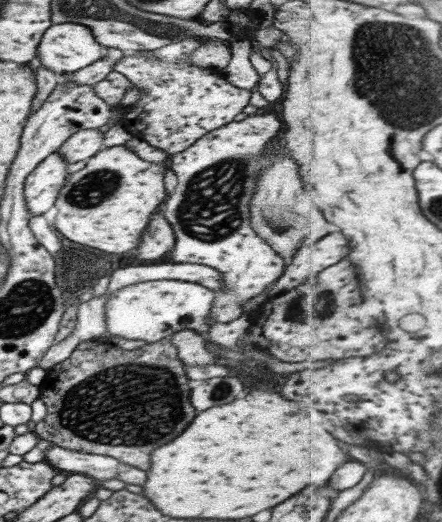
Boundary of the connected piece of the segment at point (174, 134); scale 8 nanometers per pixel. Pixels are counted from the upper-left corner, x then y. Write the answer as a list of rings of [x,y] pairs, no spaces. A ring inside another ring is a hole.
[[[192,37],[167,44],[156,50],[136,51],[136,54],[125,54],[124,52],[124,57],[120,58],[118,63],[114,63],[113,70],[123,74],[128,79],[129,84],[142,91],[138,102],[133,106],[123,108],[118,119],[118,123],[132,137],[173,155],[188,148],[204,134],[232,122],[232,119],[237,114],[242,113],[243,108],[248,105],[251,90],[232,86],[232,84],[226,82],[226,79],[221,76],[218,70],[192,66],[192,64],[186,62],[190,51],[194,51],[201,41]]]

